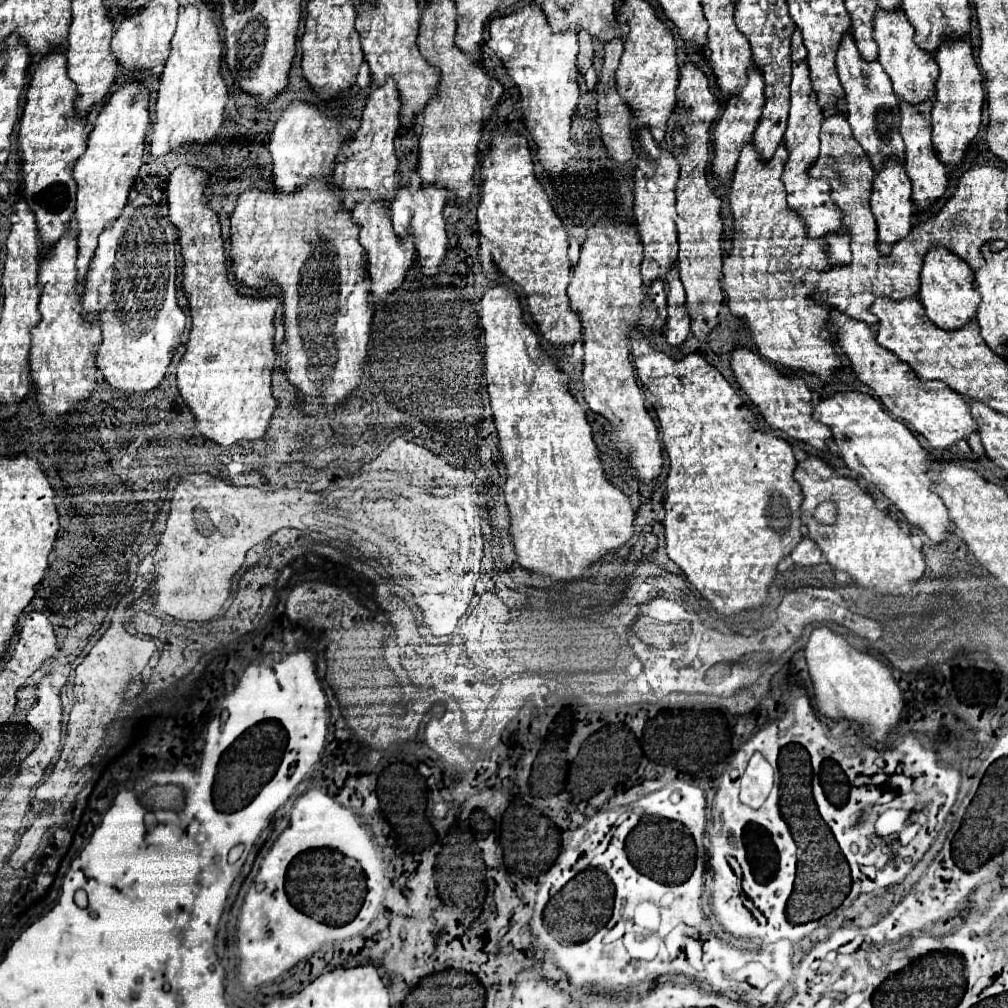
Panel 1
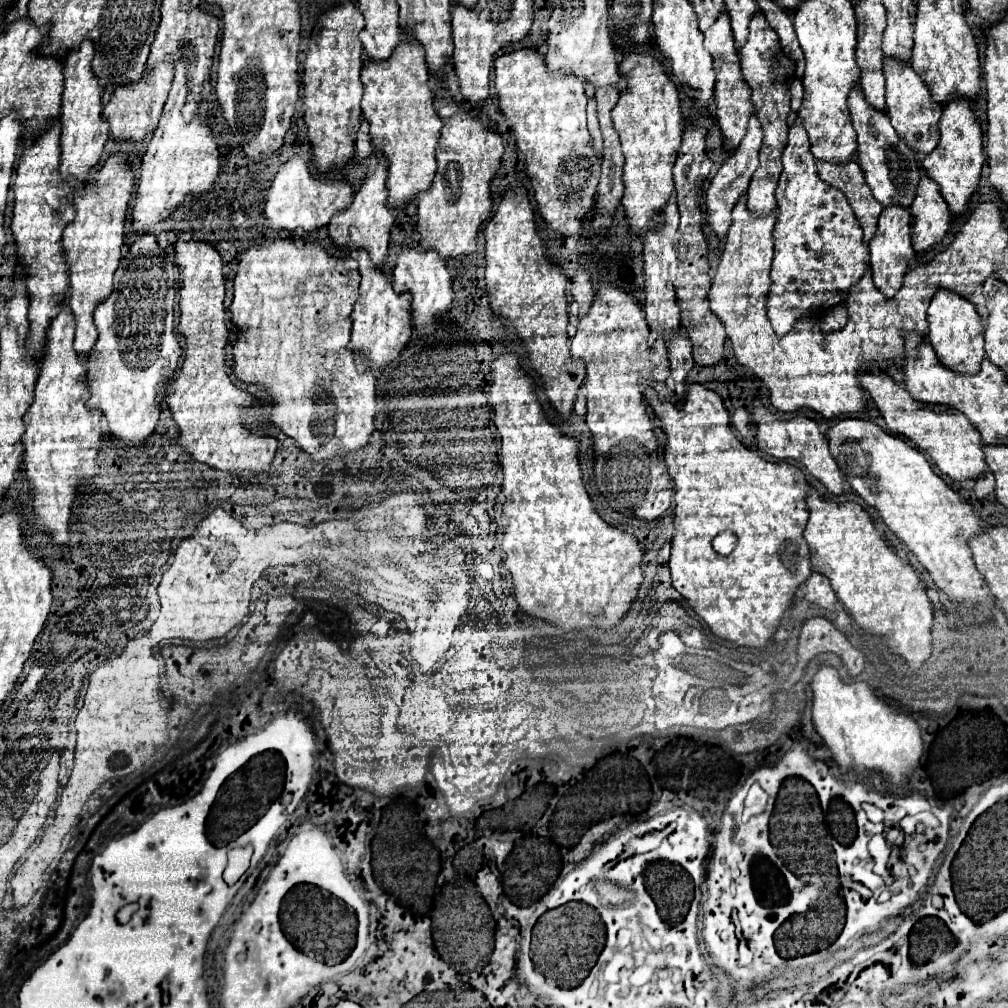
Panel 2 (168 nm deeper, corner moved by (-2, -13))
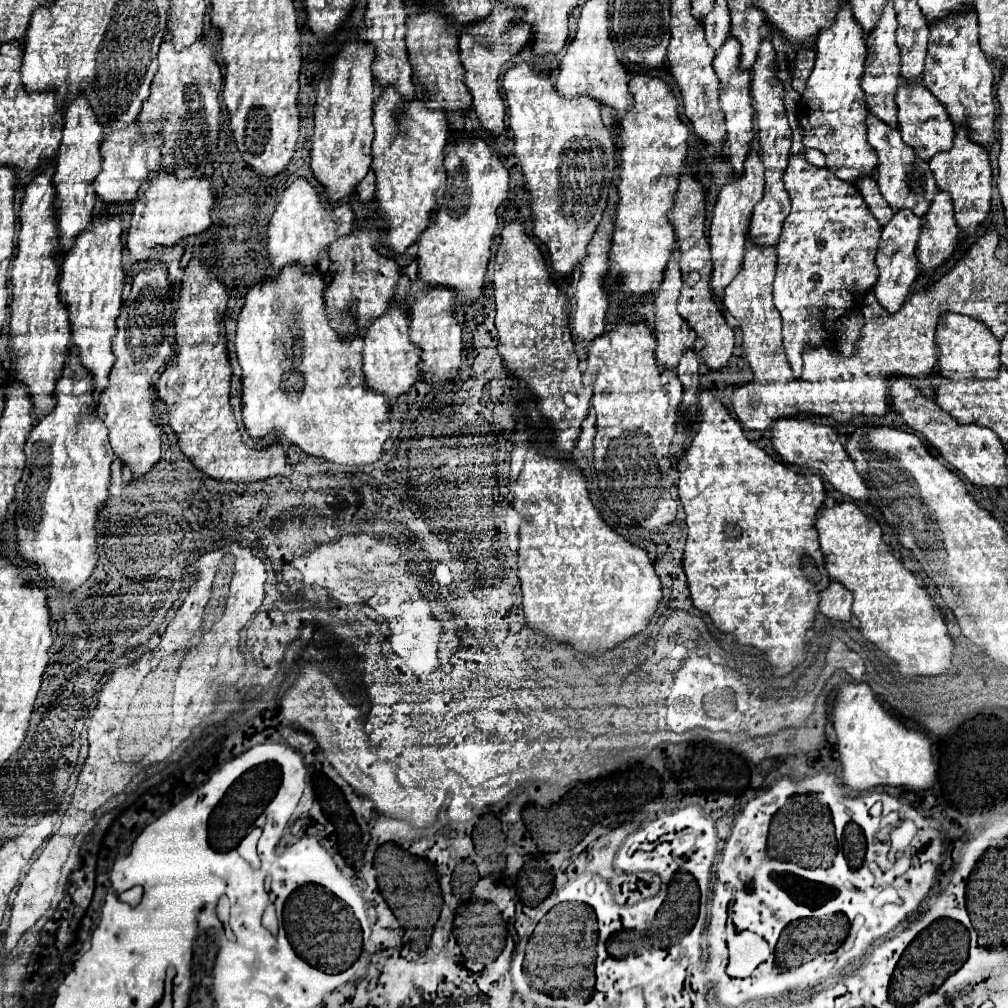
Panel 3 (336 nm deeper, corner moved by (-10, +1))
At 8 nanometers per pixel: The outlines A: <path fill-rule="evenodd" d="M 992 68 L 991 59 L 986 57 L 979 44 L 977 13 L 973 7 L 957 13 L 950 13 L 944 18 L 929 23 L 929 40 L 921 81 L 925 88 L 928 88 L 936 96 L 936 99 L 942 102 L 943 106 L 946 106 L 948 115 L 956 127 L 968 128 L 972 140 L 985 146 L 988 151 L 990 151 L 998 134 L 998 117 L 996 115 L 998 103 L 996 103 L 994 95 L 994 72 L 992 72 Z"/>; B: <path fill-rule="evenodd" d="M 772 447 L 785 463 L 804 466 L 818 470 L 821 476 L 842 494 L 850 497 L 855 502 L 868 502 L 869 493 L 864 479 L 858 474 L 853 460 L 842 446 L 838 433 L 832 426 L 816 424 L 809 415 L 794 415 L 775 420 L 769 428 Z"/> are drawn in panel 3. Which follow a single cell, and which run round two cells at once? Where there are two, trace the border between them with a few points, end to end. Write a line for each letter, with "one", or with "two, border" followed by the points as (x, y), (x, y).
A: one
B: one

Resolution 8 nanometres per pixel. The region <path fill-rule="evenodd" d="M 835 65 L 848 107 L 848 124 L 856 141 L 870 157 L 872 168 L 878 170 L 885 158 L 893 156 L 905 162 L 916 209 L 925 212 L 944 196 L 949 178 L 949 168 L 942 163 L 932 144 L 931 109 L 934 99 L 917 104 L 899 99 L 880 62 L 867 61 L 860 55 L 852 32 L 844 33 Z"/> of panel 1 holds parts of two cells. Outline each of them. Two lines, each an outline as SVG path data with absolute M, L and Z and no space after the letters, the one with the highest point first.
M852 32L844 33L836 53L835 65L843 87L843 97L848 107L847 118L852 134L872 163L872 168L882 167L885 158L899 158L905 162L905 146L899 131L901 123L900 99L894 94L890 77L877 60L867 61L856 48Z
M900 99L899 105L901 116L899 131L905 146L906 174L912 183L912 196L916 209L923 212L944 196L949 178L949 168L942 163L932 144L931 109L933 104L934 99L926 99L926 102L917 104L903 102Z

